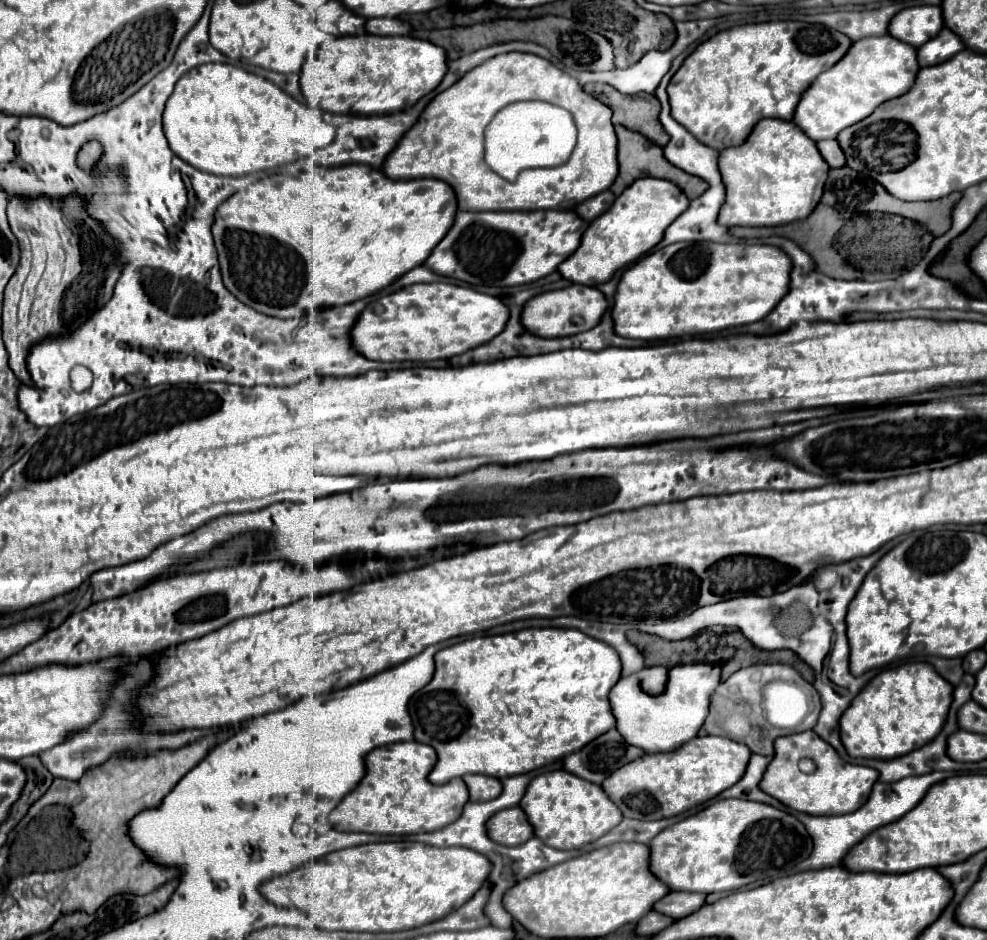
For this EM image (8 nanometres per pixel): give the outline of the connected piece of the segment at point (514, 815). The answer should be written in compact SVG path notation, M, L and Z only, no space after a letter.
M511 807L495 813L487 821L487 833L495 843L521 845L533 837L533 827L521 807Z

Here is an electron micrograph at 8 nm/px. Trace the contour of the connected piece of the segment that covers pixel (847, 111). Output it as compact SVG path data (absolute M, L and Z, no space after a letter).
M891 35L867 37L855 41L853 49L829 71L821 73L817 81L807 89L793 121L813 141L837 139L837 135L869 117L881 103L907 93L917 79L921 65L917 61L917 49Z

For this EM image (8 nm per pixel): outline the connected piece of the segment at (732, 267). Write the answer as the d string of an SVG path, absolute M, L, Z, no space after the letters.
M689 241L657 249L631 265L615 293L615 331L629 339L681 339L765 319L789 293L793 261L775 245Z

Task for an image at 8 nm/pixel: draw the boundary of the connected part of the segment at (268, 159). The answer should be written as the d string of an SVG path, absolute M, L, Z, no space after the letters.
M207 63L185 73L171 93L163 131L175 155L213 175L247 175L275 169L323 149L323 113L295 101L271 81L227 63Z

